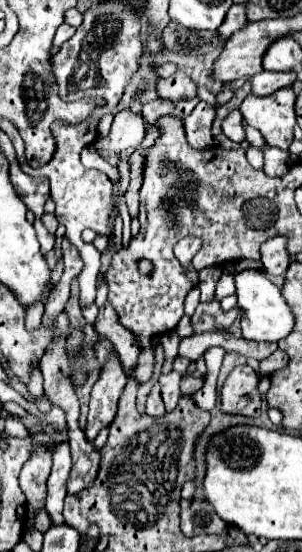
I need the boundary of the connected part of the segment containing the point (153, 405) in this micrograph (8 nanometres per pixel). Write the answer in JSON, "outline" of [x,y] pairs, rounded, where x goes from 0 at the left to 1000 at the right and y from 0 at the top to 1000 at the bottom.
{"outline":[[[513,694],[507,705],[500,705],[500,712],[493,712],[493,723],[487,723],[487,752],[526,755],[526,752],[546,752],[546,748],[553,748],[553,745],[546,745],[540,723],[533,723],[533,716],[526,716],[526,697]]]}

